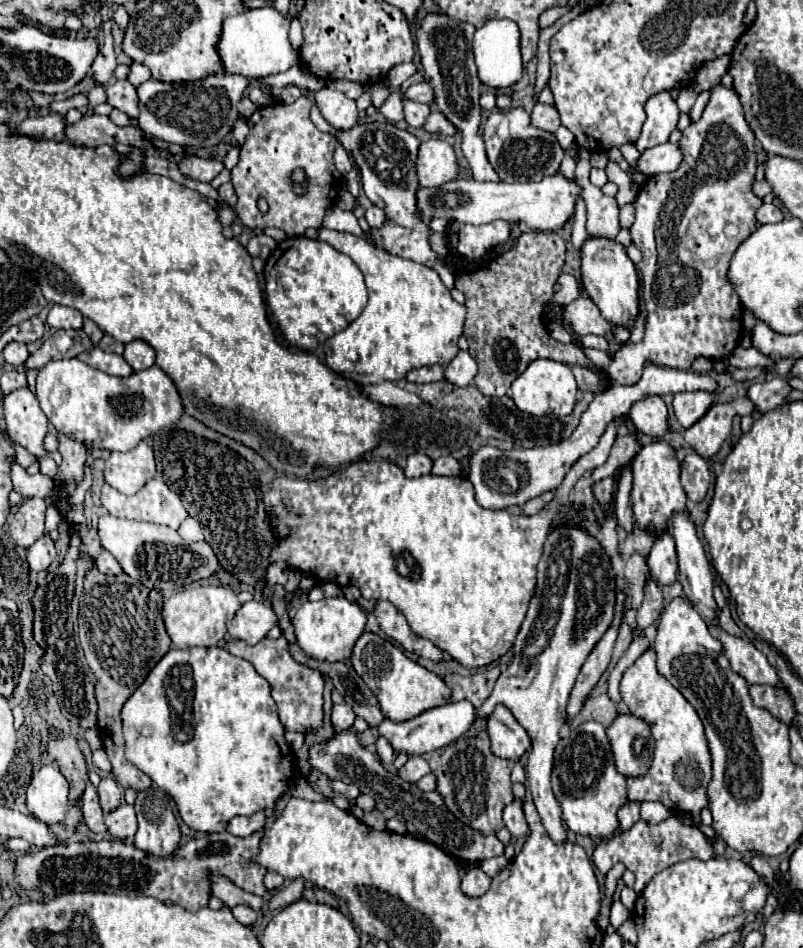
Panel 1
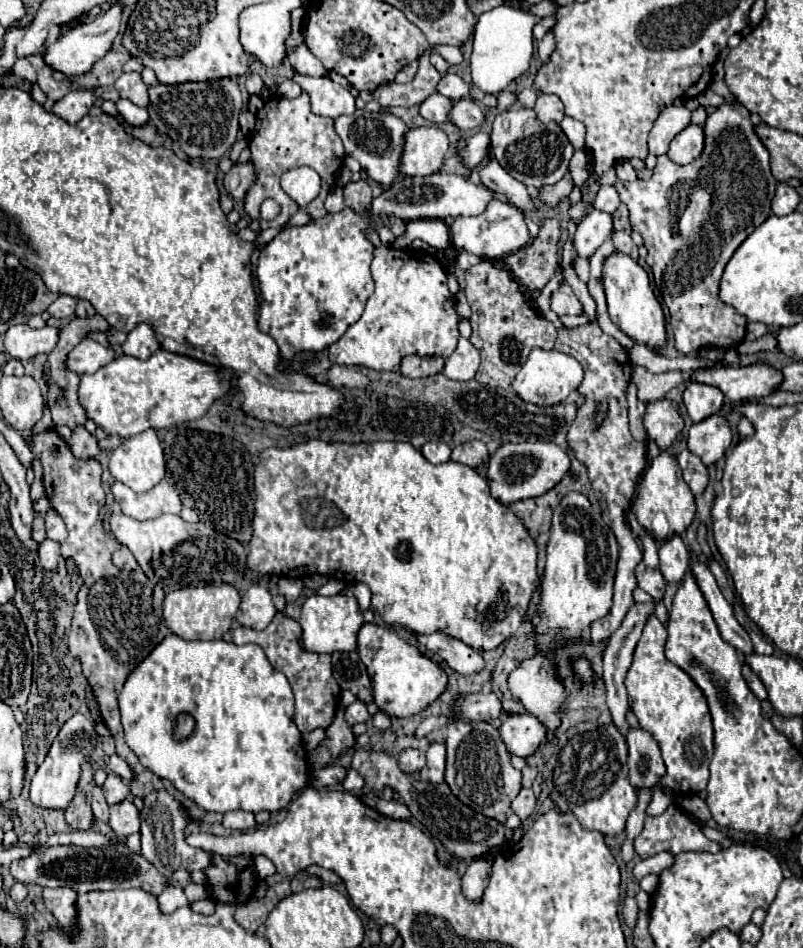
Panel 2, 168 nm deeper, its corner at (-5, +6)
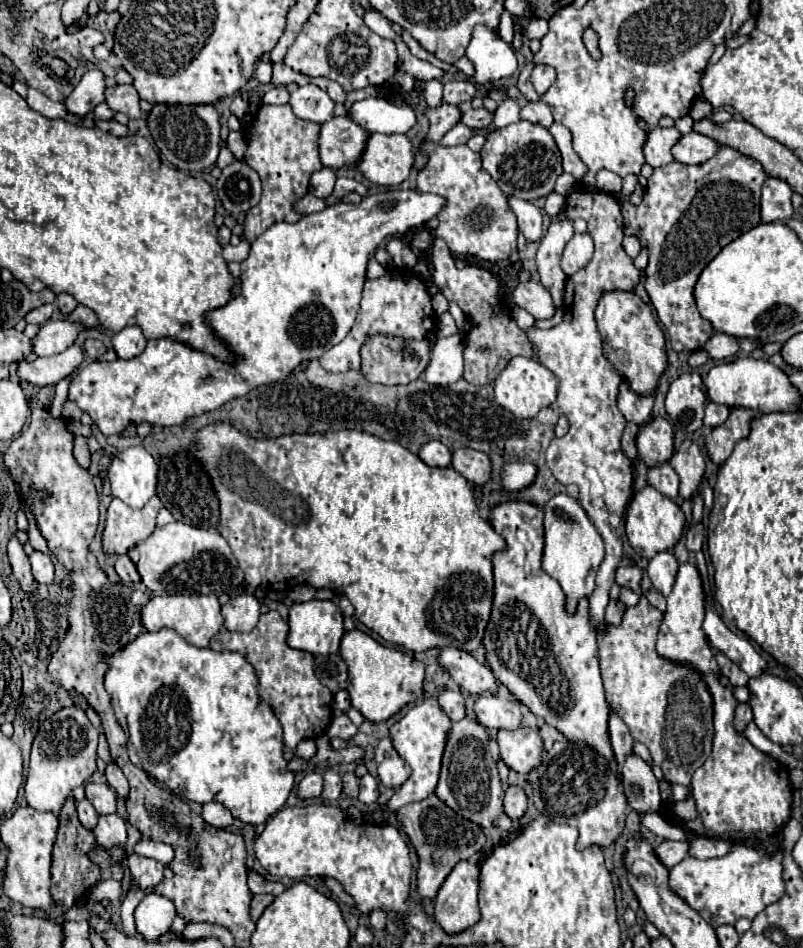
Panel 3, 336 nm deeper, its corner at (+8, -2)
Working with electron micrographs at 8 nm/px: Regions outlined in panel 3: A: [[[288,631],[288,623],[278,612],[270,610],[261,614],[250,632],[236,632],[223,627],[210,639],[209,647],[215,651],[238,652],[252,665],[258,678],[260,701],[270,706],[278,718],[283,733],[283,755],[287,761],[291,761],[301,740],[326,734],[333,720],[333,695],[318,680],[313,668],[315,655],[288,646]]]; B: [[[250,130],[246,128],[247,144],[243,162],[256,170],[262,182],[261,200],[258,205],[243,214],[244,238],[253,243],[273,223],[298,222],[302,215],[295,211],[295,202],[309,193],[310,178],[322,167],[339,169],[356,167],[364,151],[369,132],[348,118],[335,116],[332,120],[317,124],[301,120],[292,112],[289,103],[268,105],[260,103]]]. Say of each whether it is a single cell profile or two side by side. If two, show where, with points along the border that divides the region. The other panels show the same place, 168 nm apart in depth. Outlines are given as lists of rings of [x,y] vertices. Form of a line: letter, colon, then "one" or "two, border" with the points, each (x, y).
A: one
B: two, border (320, 124), (317, 133), (317, 151), (323, 166)

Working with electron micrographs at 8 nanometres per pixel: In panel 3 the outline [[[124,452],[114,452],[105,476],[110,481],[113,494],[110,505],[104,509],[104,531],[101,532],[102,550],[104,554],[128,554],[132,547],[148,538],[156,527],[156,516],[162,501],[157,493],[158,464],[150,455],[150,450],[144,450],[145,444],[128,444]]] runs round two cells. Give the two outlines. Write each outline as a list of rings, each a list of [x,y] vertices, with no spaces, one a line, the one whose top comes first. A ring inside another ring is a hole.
[[[128,444],[124,452],[114,452],[109,467],[105,470],[105,476],[110,481],[111,492],[115,498],[131,506],[132,509],[142,509],[145,504],[157,495],[158,464],[150,455],[150,450],[144,450],[145,444]]]
[[[154,495],[142,509],[132,509],[131,506],[122,502],[120,498],[112,498],[110,505],[104,509],[104,531],[101,532],[102,550],[104,554],[122,555],[128,554],[132,547],[136,547],[139,542],[148,538],[156,527],[157,512],[162,508],[162,501],[159,495]]]

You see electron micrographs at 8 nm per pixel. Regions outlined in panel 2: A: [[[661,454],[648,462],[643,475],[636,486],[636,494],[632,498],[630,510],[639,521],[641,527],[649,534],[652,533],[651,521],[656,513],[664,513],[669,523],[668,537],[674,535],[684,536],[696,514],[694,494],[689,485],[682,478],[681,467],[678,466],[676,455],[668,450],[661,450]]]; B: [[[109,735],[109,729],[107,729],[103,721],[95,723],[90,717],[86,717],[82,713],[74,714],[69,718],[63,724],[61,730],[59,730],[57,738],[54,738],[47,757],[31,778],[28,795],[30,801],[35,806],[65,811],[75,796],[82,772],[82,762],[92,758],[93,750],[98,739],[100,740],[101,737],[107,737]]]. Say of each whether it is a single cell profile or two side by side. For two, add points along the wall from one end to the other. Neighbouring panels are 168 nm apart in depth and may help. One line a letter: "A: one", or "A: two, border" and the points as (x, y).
A: one
B: one

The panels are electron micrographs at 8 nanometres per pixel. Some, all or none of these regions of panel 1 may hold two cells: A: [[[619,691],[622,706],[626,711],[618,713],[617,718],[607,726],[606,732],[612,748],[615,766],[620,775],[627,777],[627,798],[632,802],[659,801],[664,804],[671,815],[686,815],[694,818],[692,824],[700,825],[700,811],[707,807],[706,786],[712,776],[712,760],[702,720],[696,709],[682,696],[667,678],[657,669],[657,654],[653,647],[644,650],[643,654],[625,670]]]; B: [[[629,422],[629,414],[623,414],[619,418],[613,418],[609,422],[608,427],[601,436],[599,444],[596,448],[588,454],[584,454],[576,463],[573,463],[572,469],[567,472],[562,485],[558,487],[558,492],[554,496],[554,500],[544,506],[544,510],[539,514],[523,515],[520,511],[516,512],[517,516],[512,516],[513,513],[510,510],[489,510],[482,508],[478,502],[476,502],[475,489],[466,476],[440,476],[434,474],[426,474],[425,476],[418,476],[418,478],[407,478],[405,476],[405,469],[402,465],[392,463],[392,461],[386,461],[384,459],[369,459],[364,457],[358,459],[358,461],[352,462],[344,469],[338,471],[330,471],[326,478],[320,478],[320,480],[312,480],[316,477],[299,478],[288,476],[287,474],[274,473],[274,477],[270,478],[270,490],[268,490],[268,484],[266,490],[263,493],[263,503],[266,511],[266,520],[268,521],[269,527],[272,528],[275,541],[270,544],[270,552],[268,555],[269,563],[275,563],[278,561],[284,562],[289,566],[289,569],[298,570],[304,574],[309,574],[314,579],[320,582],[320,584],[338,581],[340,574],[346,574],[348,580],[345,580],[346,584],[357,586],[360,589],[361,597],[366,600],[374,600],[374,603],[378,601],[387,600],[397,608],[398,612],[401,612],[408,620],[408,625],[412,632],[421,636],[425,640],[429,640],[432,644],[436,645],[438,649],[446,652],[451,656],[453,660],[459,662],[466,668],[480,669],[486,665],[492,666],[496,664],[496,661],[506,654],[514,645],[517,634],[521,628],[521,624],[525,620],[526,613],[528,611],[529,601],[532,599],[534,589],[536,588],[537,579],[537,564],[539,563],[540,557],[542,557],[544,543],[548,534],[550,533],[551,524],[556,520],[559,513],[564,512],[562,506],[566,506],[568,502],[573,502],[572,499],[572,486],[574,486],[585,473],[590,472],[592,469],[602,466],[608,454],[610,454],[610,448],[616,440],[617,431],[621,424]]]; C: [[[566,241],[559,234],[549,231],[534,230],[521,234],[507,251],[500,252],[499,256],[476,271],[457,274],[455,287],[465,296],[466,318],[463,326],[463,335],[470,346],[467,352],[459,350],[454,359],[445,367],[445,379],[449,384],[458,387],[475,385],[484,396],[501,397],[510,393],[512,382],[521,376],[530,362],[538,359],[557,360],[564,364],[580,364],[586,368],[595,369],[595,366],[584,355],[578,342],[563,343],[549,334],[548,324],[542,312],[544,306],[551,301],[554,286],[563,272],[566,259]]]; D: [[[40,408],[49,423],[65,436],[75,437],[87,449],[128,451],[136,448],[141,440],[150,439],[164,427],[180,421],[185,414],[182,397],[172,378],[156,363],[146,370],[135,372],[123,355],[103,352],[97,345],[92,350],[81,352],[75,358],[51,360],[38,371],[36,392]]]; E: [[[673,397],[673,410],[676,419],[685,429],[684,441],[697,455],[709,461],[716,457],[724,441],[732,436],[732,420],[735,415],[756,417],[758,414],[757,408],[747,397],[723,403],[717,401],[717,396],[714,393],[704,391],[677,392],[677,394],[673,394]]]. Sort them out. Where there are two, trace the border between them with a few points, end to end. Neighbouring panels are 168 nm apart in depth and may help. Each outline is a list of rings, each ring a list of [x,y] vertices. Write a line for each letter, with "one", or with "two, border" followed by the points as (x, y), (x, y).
A: two, border (625, 711), (636, 715), (647, 725), (654, 741), (652, 760), (646, 773), (627, 777)
B: one
C: two, border (467, 352), (475, 360), (477, 366), (472, 380), (474, 383)
D: two, border (75, 358), (77, 357), (89, 365), (112, 375), (124, 376), (132, 371), (134, 372)
E: two, border (716, 400), (703, 416), (685, 429)

